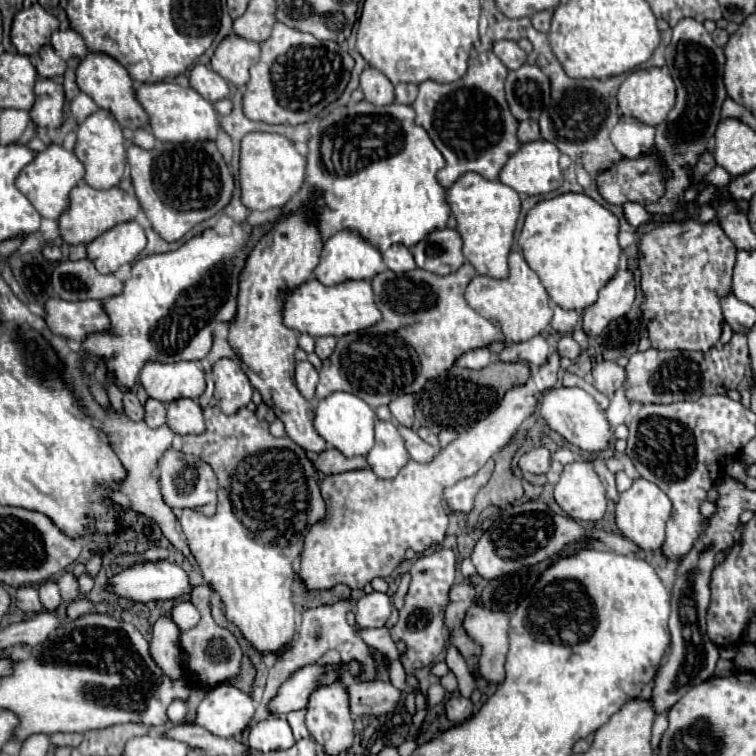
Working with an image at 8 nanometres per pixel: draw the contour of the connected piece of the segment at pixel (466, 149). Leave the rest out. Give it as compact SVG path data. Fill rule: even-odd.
M481 52L469 60L467 74L457 82L439 84L427 80L419 84L419 96L413 102L413 110L417 112L415 122L427 130L447 160L447 166L437 172L443 188L449 188L465 172L477 172L487 180L497 180L507 158L519 150L519 122L505 102L505 76L507 68L503 62L493 52Z

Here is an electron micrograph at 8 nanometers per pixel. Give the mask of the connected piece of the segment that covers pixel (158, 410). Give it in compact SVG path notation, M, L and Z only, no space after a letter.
M149 398L147 404L145 404L145 422L151 428L163 426L165 424L165 404Z

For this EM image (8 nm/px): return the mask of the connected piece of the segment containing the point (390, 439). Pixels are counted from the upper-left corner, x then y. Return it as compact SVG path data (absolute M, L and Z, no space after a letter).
M375 422L375 446L367 454L367 462L379 478L395 478L409 462L409 452L393 422Z

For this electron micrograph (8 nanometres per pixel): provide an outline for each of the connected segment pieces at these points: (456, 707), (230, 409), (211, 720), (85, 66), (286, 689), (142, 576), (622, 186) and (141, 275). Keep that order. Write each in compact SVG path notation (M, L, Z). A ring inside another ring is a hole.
M453 696L447 700L445 710L447 710L447 718L451 722L461 724L473 714L473 702L469 698L463 698L463 696Z
M221 358L213 366L213 380L215 380L215 398L225 414L235 414L239 408L251 402L253 386L237 360Z
M219 684L197 706L195 724L221 738L233 738L251 724L255 702L231 684Z
M87 54L87 58L77 68L77 84L79 84L81 92L89 94L99 108L111 112L123 128L139 130L139 128L149 126L149 116L135 96L133 80L129 78L127 70L115 58L111 58L107 54Z
M337 662L337 664L309 664L301 670L297 670L277 692L277 696L271 700L269 710L271 712L291 712L301 710L307 706L309 696L319 686L329 686L333 682L349 678L357 678L363 672L361 662Z
M145 562L123 570L109 580L109 590L137 602L175 600L189 592L187 572L169 562Z
M653 150L641 154L641 158L621 158L611 168L599 172L597 190L609 204L625 204L625 200L639 204L657 202L665 194L665 182L661 182Z
M235 224L231 234L219 236L215 230L205 230L203 236L195 236L187 240L175 252L151 254L137 260L131 266L131 280L125 282L125 288L119 296L113 296L105 302L105 310L113 322L113 330L91 334L83 346L87 356L97 356L107 360L107 368L119 380L123 388L133 388L137 384L137 376L145 362L179 362L179 360L201 360L207 356L213 344L213 330L217 322L229 322L237 312L237 282L247 260L245 244L249 240L249 232Z

